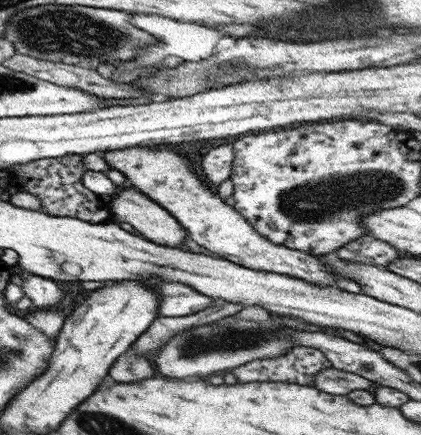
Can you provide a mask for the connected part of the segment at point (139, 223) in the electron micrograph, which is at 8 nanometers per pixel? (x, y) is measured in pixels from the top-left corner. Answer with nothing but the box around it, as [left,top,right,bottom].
[108,184,187,248]

